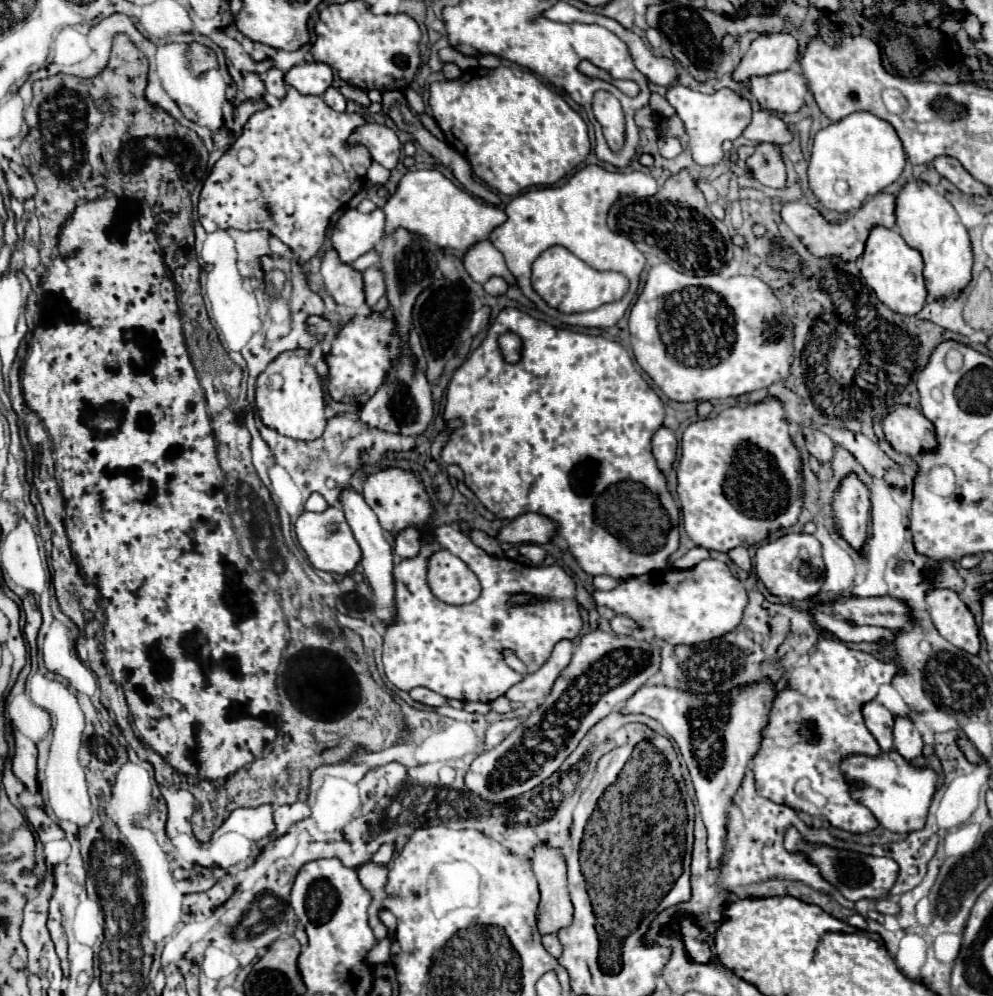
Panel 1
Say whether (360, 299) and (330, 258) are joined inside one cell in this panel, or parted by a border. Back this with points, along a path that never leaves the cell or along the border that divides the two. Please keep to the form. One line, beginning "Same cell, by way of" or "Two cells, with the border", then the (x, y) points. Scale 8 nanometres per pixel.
Same cell, by way of (338, 278)

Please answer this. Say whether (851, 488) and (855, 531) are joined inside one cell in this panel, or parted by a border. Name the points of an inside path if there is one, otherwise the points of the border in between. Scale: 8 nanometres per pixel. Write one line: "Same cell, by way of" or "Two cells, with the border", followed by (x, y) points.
Same cell, by way of (843, 510)

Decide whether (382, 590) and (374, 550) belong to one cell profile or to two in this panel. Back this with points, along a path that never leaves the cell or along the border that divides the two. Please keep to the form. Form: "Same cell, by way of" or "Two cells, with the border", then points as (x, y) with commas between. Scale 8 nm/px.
Same cell, by way of (376, 570)

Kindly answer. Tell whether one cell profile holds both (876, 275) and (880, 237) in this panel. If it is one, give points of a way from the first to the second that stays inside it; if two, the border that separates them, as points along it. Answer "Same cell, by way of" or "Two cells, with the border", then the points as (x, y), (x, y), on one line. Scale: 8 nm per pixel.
Same cell, by way of (884, 256)

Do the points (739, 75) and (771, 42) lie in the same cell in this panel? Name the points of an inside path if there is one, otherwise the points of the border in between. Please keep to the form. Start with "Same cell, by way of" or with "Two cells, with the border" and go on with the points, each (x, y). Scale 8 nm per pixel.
Same cell, by way of (760, 59)

